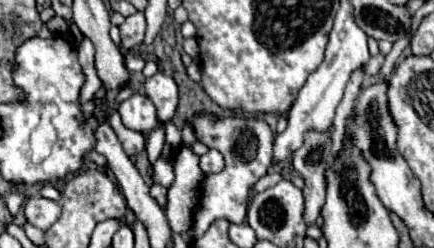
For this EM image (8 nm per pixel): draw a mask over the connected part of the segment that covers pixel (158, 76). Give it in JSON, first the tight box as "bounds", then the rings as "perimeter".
{"bounds":[146,70,178,124],"perimeter":[[[158,70],[154,76],[146,78],[146,96],[156,104],[160,122],[168,124],[178,106],[178,86],[174,78]]]}

